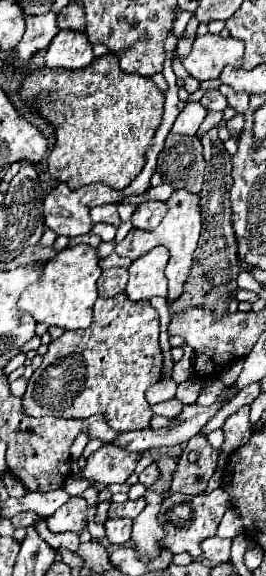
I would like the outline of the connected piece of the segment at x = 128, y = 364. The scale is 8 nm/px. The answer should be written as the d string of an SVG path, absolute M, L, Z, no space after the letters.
M125 293L109 299L99 297L95 301L93 323L85 331L65 331L59 339L51 341L49 351L43 357L39 369L29 379L23 395L23 411L29 417L63 417L63 419L85 419L95 413L105 413L109 425L115 431L137 431L147 429L151 419L151 405L145 399L147 387L161 379L161 349L159 349L159 313L149 301L131 301Z

